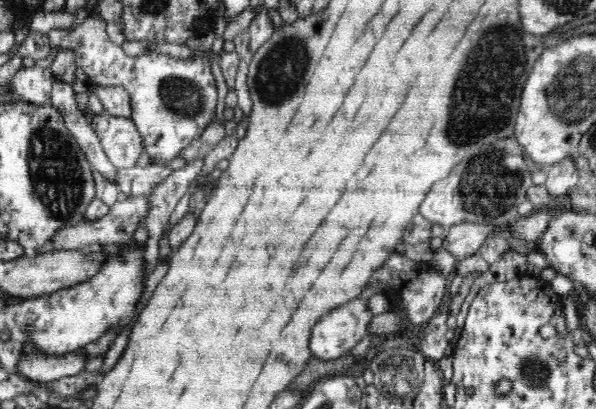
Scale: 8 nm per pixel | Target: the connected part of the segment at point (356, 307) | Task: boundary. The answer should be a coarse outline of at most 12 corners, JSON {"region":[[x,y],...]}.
{"region":[[360,297],[331,310],[311,332],[311,354],[349,354],[373,316]]}

